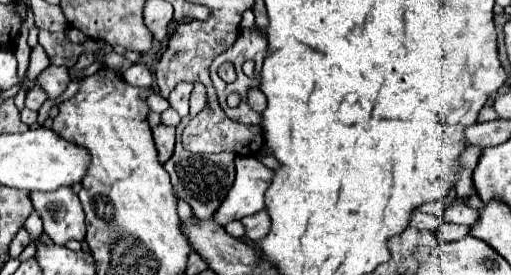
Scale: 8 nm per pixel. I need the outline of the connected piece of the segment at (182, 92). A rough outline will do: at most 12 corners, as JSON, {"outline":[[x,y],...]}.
{"outline":[[179,83],[167,97],[169,105],[181,115],[189,113],[193,85]]}

